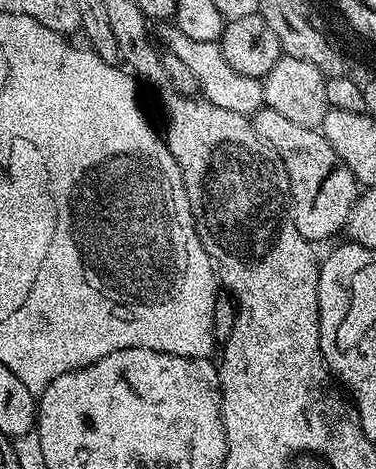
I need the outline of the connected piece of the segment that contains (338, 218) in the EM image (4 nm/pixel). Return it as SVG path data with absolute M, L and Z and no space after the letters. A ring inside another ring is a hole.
M265 107L253 114L252 124L254 130L270 142L270 146L282 156L286 164L292 212L300 235L304 235L308 242L319 243L328 240L333 233L341 234L359 199L360 186L354 173L348 171L343 161L338 160L336 151L332 151L332 145L325 135L318 129L300 127L292 123L292 119L284 119L280 111Z

